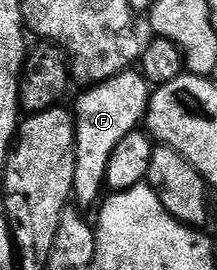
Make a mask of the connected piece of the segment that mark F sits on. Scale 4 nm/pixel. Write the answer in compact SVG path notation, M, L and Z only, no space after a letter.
M131 69L85 88L77 99L72 109L76 120L73 200L81 210L86 211L101 200L110 155L126 135L141 126L147 116L151 90L143 74Z

